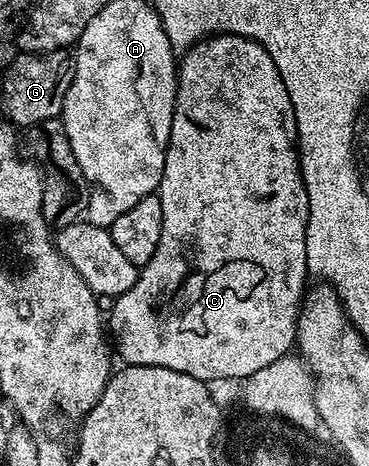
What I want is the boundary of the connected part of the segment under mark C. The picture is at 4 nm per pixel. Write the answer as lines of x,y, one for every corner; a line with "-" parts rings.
214,34
198,40
196,46
180,57
177,97
159,195
163,206
163,234
159,238
159,246
155,246
155,254
151,254
149,261
140,265
135,286
116,297
112,301
113,309
107,312
107,324
111,329
116,355
118,352
126,365
163,366
206,382
241,382
255,374
255,370
263,370
263,366
271,366
271,362
290,355
295,348
297,314
307,288
305,280
309,276
305,241
309,199
301,177
295,110
291,106
291,98
287,98
287,86
283,86
283,78
279,78
279,70
275,70
275,62
271,62
271,54
267,54
257,40
246,36

